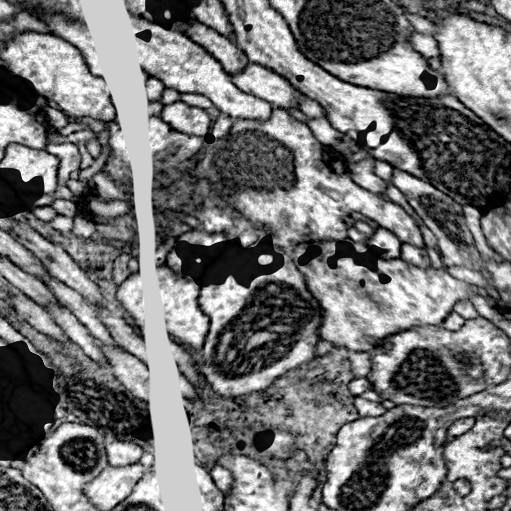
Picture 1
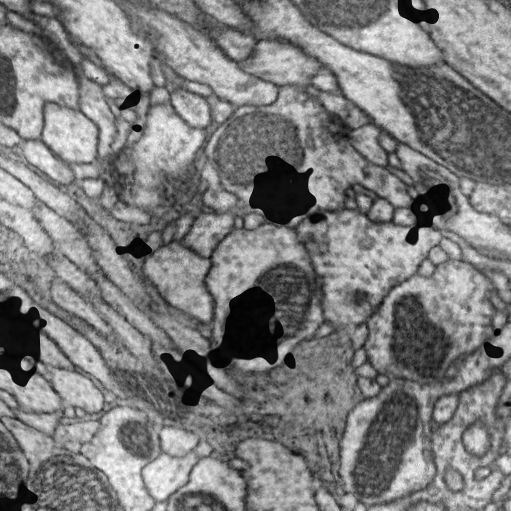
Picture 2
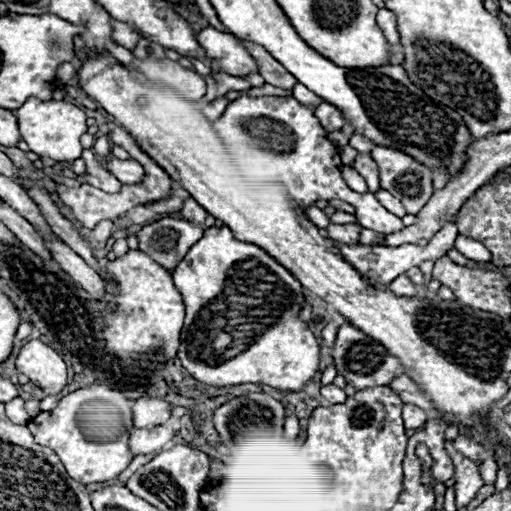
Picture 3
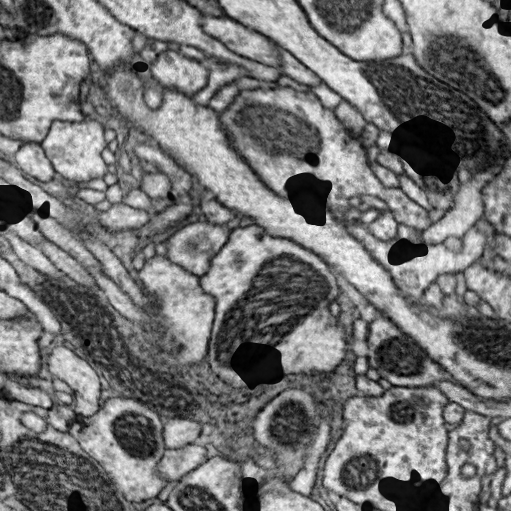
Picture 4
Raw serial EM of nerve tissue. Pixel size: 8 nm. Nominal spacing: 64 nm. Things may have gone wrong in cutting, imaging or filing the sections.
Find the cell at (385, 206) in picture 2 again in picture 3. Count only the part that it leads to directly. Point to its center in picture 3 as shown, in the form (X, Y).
(348, 234)

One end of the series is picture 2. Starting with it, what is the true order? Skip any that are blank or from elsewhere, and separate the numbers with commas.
2, 1, 4, 3

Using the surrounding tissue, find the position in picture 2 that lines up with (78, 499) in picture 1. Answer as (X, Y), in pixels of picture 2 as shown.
(139, 484)

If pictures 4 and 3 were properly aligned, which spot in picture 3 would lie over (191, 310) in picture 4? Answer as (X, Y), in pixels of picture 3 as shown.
(165, 300)

